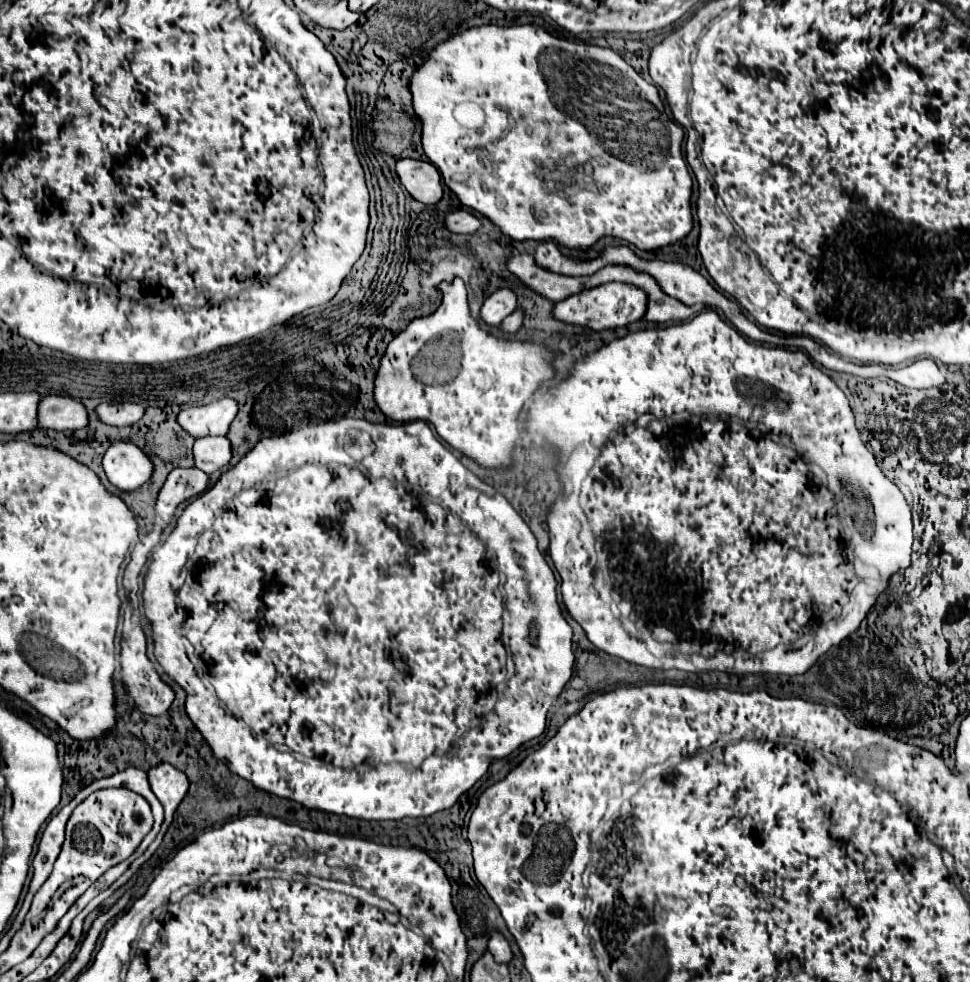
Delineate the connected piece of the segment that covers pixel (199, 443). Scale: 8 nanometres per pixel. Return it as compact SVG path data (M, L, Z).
M200 437L194 443L196 467L204 473L214 473L224 469L232 459L232 443L228 437Z

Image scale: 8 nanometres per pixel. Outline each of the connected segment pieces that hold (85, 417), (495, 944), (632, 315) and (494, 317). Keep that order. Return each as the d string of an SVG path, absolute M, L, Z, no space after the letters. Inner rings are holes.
M48 395L40 401L38 421L40 421L40 427L44 427L44 429L76 431L76 429L82 429L88 425L90 413L80 401L76 401L72 397Z
M492 933L490 943L488 943L488 951L494 955L496 963L510 963L510 959L512 959L512 949L500 933Z
M604 283L600 287L584 289L576 295L570 295L564 301L558 301L554 307L554 315L556 319L566 323L586 325L594 331L602 331L602 329L624 327L628 323L640 321L644 317L644 311L648 309L646 303L648 303L646 291L640 291L640 287L632 287L630 283Z
M500 287L496 289L482 305L482 321L486 325L500 325L502 319L506 315L510 315L514 309L518 307L518 299L516 299L516 293L508 287Z

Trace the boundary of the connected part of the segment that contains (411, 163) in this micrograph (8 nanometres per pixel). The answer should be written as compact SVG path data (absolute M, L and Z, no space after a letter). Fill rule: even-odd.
M400 159L396 163L396 173L408 193L426 205L438 203L444 195L444 185L438 169L428 161Z

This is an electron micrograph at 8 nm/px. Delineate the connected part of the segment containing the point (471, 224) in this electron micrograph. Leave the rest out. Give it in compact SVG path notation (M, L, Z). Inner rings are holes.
M458 209L446 215L446 227L454 233L476 233L482 227L482 223L474 213L466 209Z

